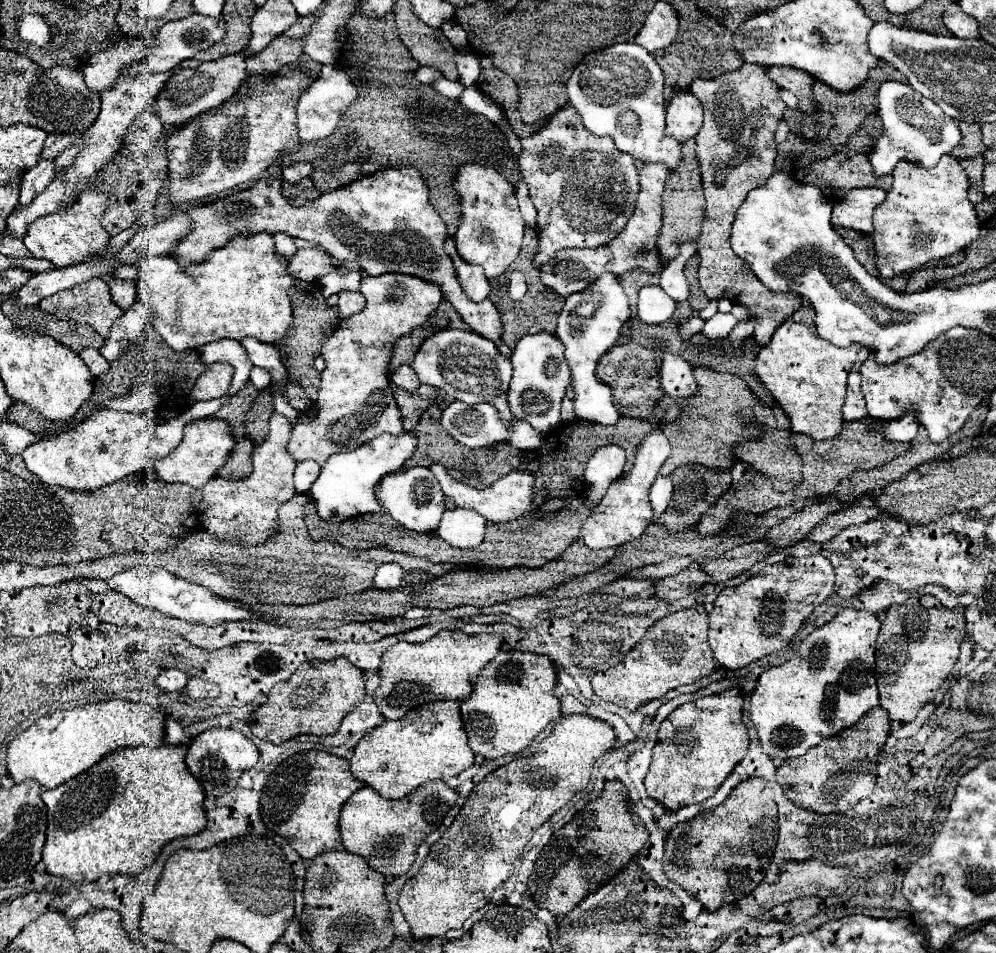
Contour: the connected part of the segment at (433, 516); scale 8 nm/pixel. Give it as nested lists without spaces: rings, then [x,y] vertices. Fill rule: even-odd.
[[[412,467],[400,469],[400,473],[390,473],[384,481],[380,481],[380,485],[376,485],[376,499],[392,519],[414,531],[434,531],[446,509],[440,483],[428,467]]]

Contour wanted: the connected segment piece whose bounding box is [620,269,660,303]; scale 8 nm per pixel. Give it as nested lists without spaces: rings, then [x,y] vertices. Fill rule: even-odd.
[[[634,269],[620,277],[620,285],[624,287],[626,295],[634,295],[634,303],[636,303],[638,289],[644,285],[658,285],[658,279],[660,279],[660,273],[646,273],[642,269]]]

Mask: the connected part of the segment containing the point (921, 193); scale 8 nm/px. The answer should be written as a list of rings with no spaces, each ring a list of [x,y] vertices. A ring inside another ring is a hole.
[[[944,155],[936,167],[924,169],[912,161],[900,161],[894,169],[894,185],[886,201],[874,213],[874,249],[880,277],[890,279],[916,271],[928,261],[948,257],[978,239],[980,219],[968,201],[968,177],[958,159]]]

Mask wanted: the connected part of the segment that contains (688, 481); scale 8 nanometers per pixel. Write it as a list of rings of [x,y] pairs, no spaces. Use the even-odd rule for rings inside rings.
[[[688,465],[676,469],[672,473],[672,481],[674,481],[674,495],[670,499],[668,509],[660,515],[658,523],[666,525],[674,533],[692,527],[696,521],[700,521],[700,517],[710,509],[710,505],[714,505],[716,499],[730,487],[732,477],[730,469],[704,469],[704,465]]]

